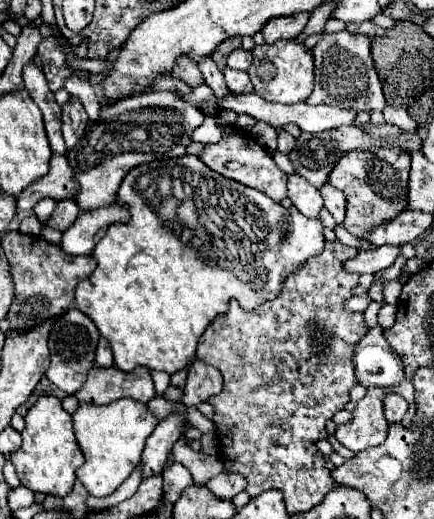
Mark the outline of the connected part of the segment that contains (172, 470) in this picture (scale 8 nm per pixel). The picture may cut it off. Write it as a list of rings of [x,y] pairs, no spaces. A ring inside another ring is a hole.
[[[172,463],[172,465],[164,469],[162,478],[164,499],[168,499],[170,503],[174,503],[178,499],[180,491],[184,491],[186,487],[192,485],[190,471],[180,463]]]

